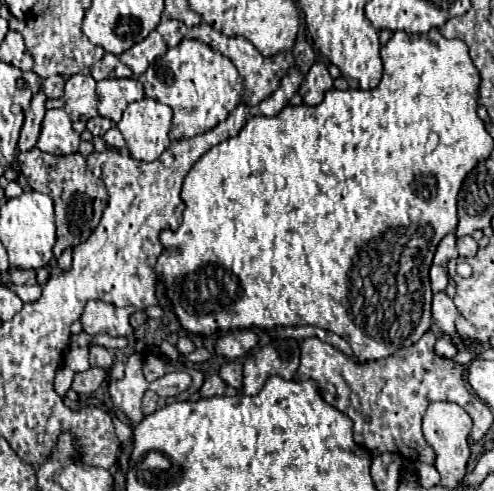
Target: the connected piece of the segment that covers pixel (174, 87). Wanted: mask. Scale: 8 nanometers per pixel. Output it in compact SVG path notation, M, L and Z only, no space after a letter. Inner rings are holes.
M188 38L154 60L142 74L142 84L148 98L172 108L174 118L170 126L170 140L192 138L212 130L240 104L242 94L242 82L236 66L226 56L220 56L220 52L214 52L208 44Z

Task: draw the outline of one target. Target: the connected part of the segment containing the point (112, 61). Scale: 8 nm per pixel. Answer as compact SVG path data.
M106 54L96 68L92 68L94 80L106 80L106 78L126 78L126 72L130 72L114 54Z

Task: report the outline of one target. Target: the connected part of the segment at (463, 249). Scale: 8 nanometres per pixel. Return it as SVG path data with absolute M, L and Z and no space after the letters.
M462 236L458 238L458 252L462 258L470 258L470 256L476 256L476 250L478 250L478 244L472 236Z

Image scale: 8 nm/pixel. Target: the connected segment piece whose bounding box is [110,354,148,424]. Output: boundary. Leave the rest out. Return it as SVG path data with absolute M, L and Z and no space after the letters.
M132 354L126 362L126 376L122 380L110 380L110 396L114 404L134 424L138 424L144 418L140 402L146 388L148 388L148 382L144 380L144 374L142 374L142 356Z

